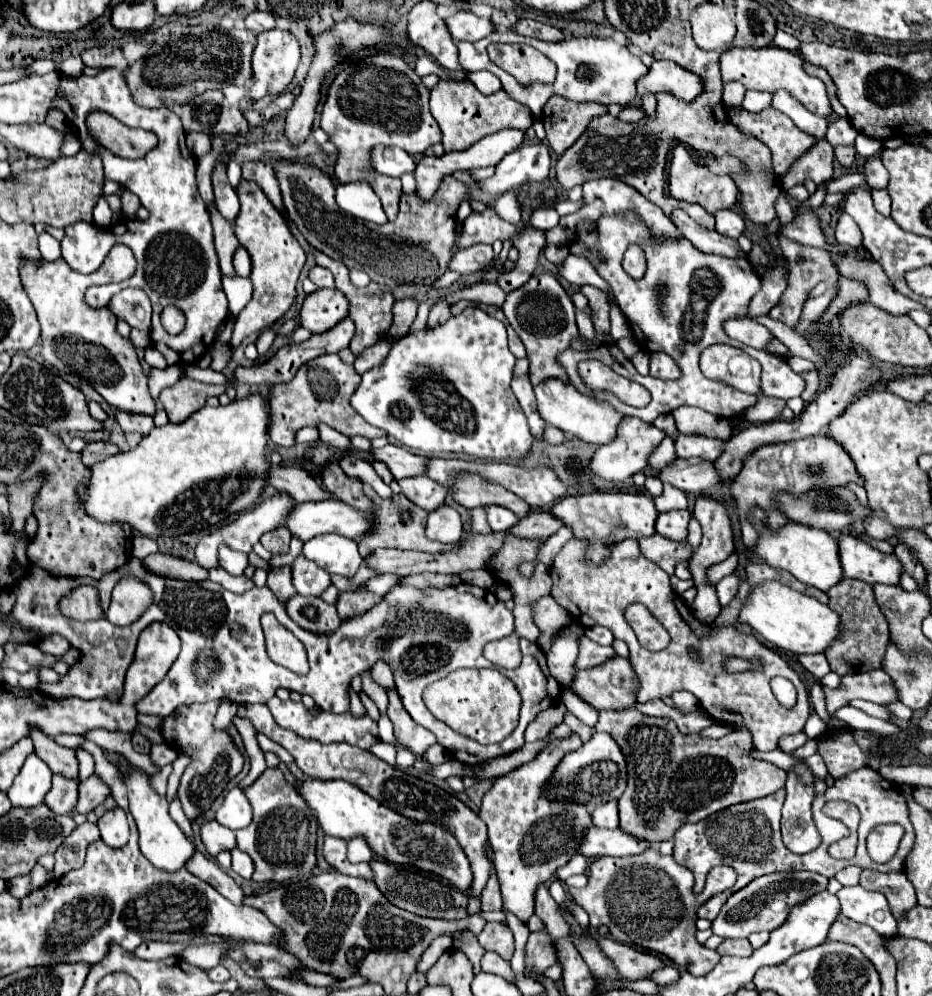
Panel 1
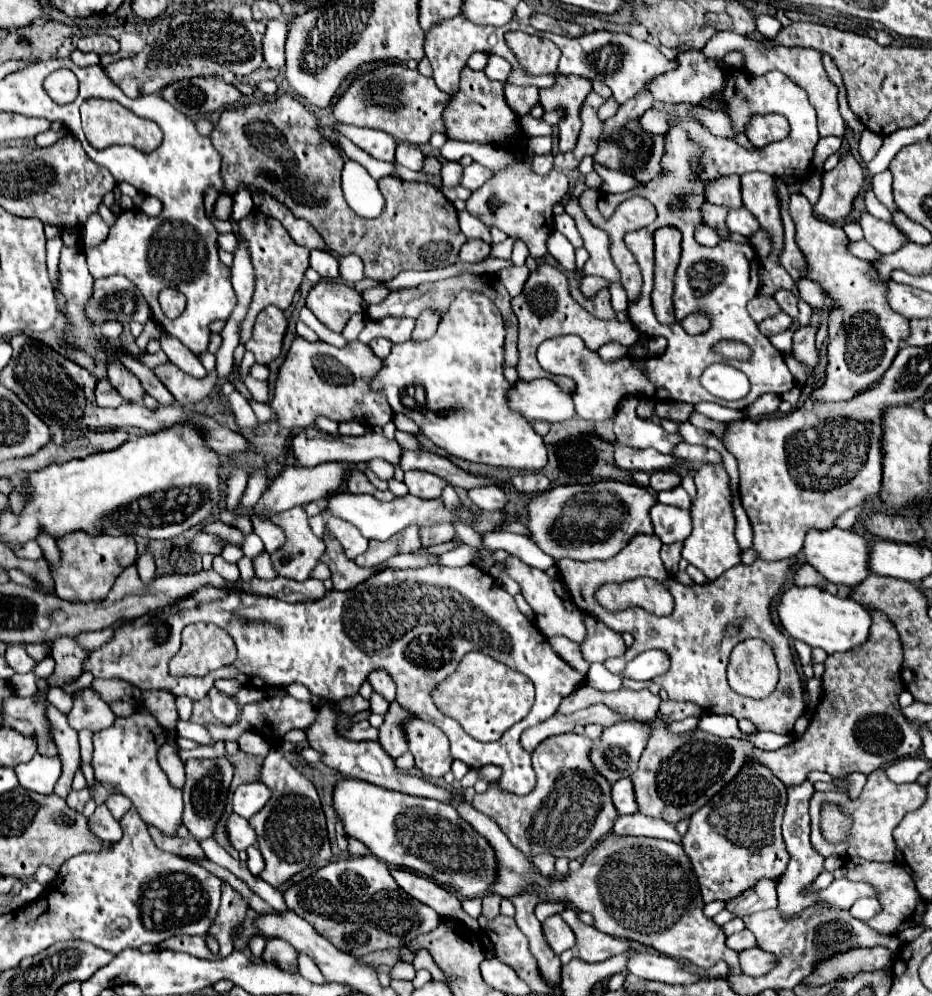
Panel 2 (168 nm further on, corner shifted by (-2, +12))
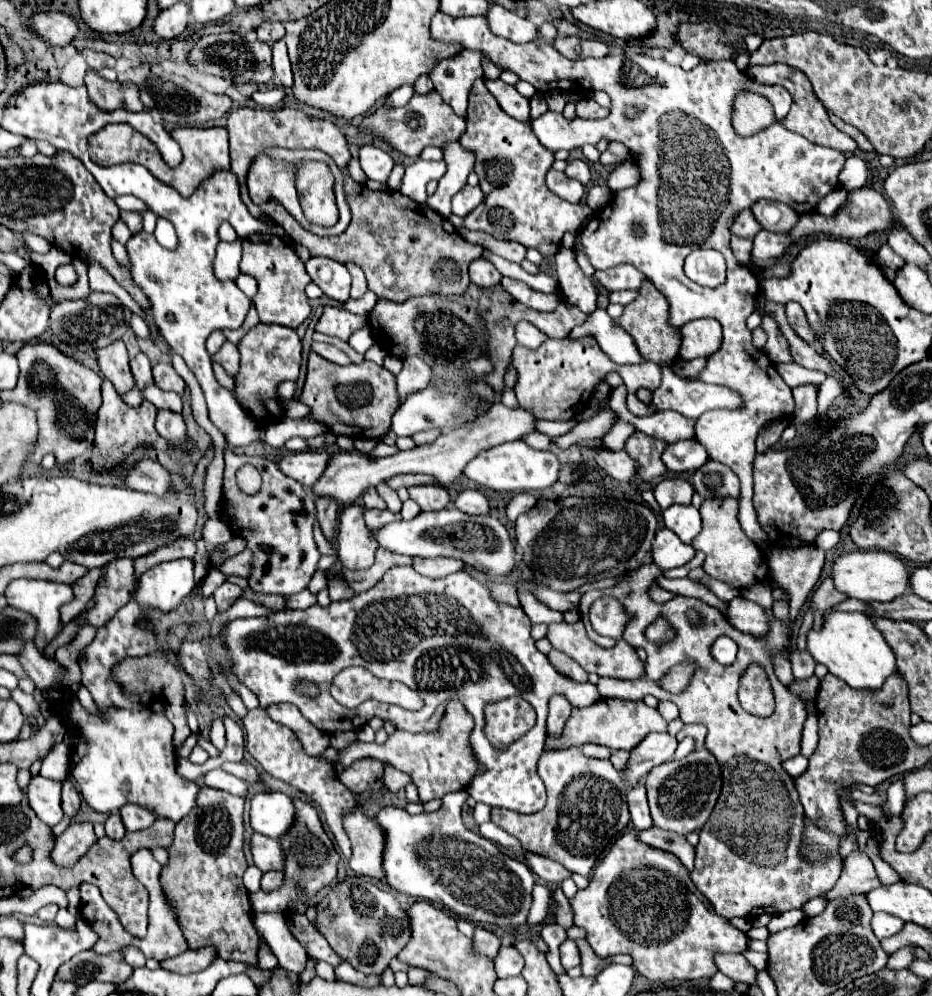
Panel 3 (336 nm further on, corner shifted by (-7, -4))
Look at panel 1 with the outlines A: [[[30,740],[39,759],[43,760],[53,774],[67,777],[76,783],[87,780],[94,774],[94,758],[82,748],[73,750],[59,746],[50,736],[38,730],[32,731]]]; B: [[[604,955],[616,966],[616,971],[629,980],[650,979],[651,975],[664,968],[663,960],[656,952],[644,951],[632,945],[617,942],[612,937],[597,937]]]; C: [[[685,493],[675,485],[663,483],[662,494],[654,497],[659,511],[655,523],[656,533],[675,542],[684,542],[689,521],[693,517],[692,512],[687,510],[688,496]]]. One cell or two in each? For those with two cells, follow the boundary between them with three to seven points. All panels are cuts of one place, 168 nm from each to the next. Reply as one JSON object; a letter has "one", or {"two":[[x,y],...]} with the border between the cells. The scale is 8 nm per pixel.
{"A":{"two":[[76,750],[74,755],[78,762],[78,782]]},"B":"one","C":{"two":[[686,509],[681,508],[659,513]]}}

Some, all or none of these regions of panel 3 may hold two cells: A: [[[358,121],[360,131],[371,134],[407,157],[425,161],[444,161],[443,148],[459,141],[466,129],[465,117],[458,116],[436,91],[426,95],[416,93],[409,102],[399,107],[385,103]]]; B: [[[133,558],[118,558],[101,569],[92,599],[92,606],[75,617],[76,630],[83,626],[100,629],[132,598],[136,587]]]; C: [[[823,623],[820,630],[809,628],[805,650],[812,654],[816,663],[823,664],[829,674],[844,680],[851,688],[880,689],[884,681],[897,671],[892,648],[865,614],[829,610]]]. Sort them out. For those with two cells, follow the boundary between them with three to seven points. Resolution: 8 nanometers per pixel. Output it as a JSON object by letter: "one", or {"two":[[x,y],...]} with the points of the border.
{"A":{"two":[[442,149],[434,145],[428,145],[421,152],[419,158]]},"B":"one","C":"one"}

